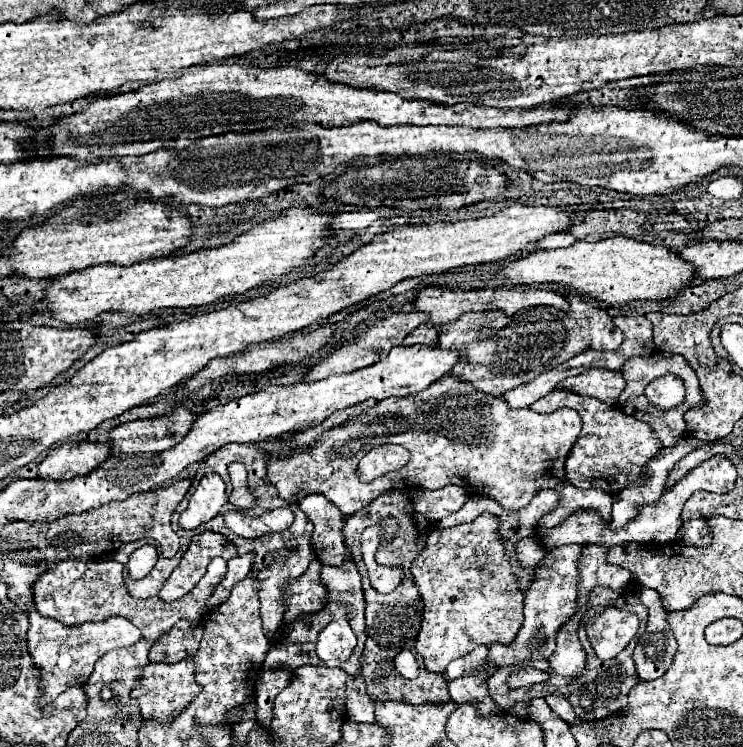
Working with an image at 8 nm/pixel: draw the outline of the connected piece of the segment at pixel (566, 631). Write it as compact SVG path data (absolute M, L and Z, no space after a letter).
M574 614L556 634L556 650L548 662L560 676L576 676L586 664L586 652L578 640L578 626L582 616L584 614Z

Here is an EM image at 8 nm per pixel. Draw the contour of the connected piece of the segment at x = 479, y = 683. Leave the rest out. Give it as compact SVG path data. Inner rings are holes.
M474 672L470 676L452 680L452 682L448 682L450 698L458 704L466 704L466 702L476 704L484 716L494 714L494 712L498 712L498 706L488 696L486 680L488 680L488 674L484 674L484 672Z

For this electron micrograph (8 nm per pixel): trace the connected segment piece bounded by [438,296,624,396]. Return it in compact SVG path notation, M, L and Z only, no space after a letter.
M568 296L566 298L570 308L568 312L552 308L552 306L540 306L540 308L528 308L524 312L518 312L514 320L506 316L500 310L486 310L486 312L466 312L456 322L450 322L446 326L440 326L440 348L458 348L462 352L460 362L452 368L452 376L470 382L474 388L498 396L504 392L510 392L512 388L518 388L520 384L526 384L528 380L540 376L542 372L556 368L558 364L570 360L572 356L592 348L592 350L616 350L622 344L622 332L614 326L612 316L602 310L594 308L588 302L584 302L580 296Z

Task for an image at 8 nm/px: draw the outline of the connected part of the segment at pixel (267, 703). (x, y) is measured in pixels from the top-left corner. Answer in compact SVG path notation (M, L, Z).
M264 670L256 682L256 718L264 728L270 728L274 698L290 684L290 674L284 670Z

